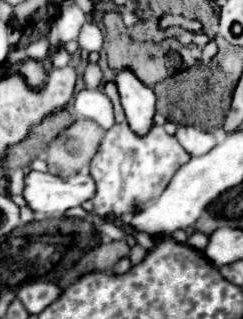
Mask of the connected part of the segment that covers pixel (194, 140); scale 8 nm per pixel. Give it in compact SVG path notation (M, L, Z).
M179 126L175 138L185 148L185 152L191 156L207 154L217 144L217 136L213 132L205 132L205 130L193 128L193 126Z

